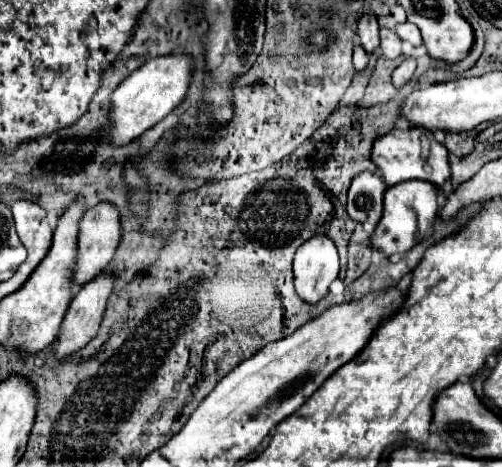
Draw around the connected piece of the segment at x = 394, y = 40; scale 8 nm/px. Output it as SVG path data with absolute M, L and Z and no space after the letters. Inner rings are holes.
M381 28L381 56L385 58L397 58L401 56L401 40L397 38L397 34L389 28Z

